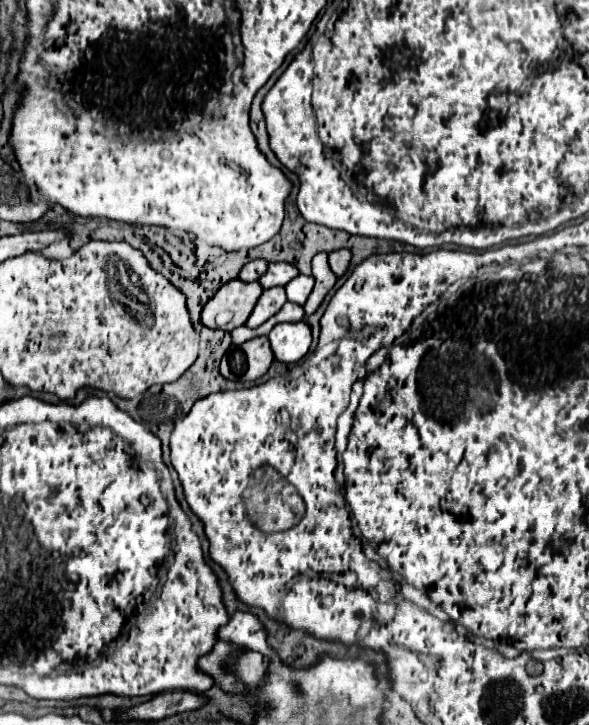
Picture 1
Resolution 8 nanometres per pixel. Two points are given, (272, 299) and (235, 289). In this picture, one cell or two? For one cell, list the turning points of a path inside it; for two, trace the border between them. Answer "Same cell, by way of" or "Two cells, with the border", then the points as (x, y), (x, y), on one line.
Two cells, with the border (246, 325), (248, 318), (251, 316), (251, 313), (254, 311), (254, 308), (256, 307), (256, 304), (258, 303), (260, 296), (262, 295), (263, 290)

